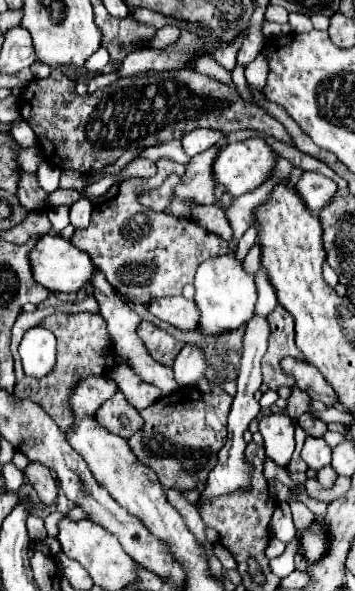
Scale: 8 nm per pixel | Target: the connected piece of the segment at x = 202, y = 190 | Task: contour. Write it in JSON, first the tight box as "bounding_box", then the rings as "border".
{"bounding_box":[164,144,218,218],"border":[[[218,144],[206,152],[196,154],[190,164],[186,166],[180,184],[174,188],[174,198],[170,206],[164,210],[170,216],[190,218],[190,206],[196,204],[214,204],[214,178],[212,178],[212,164],[218,154]]]}

